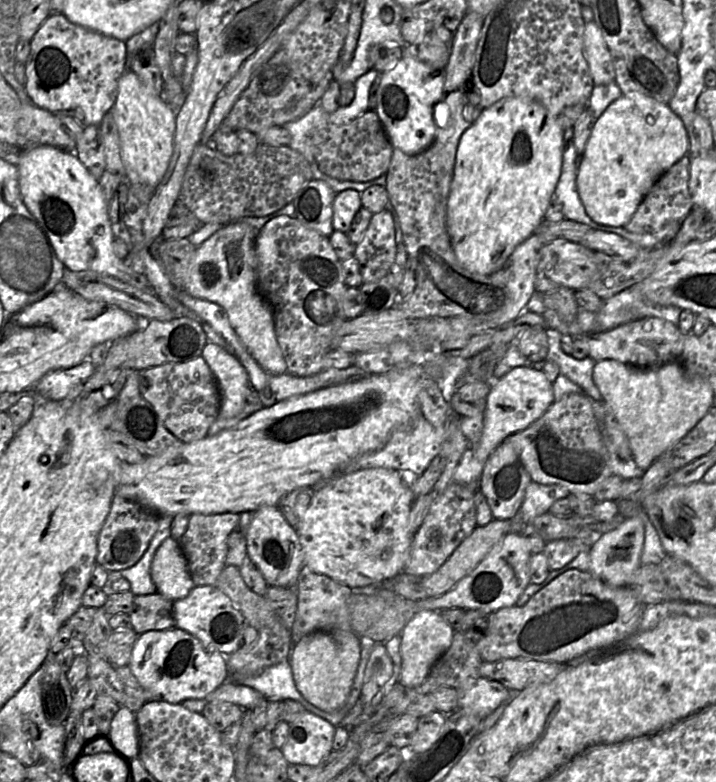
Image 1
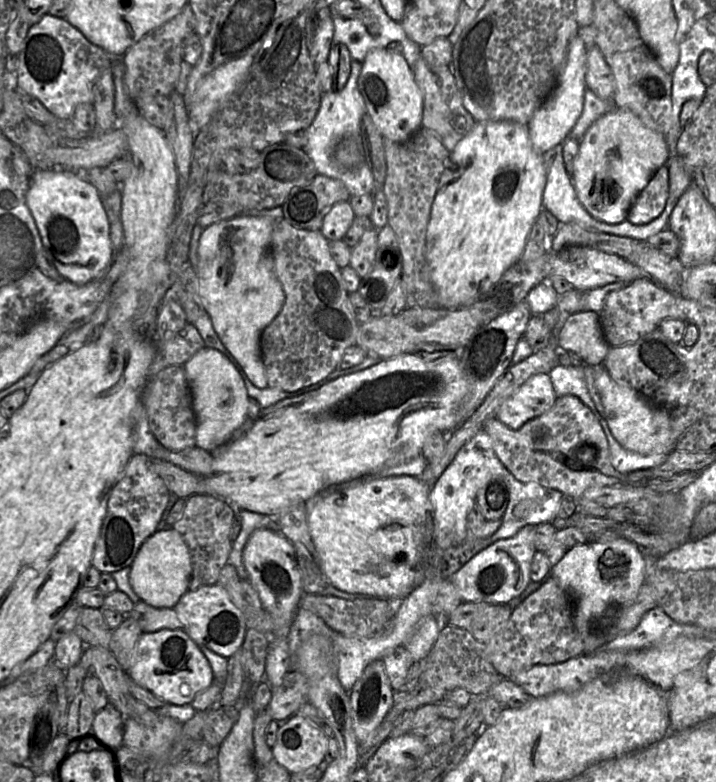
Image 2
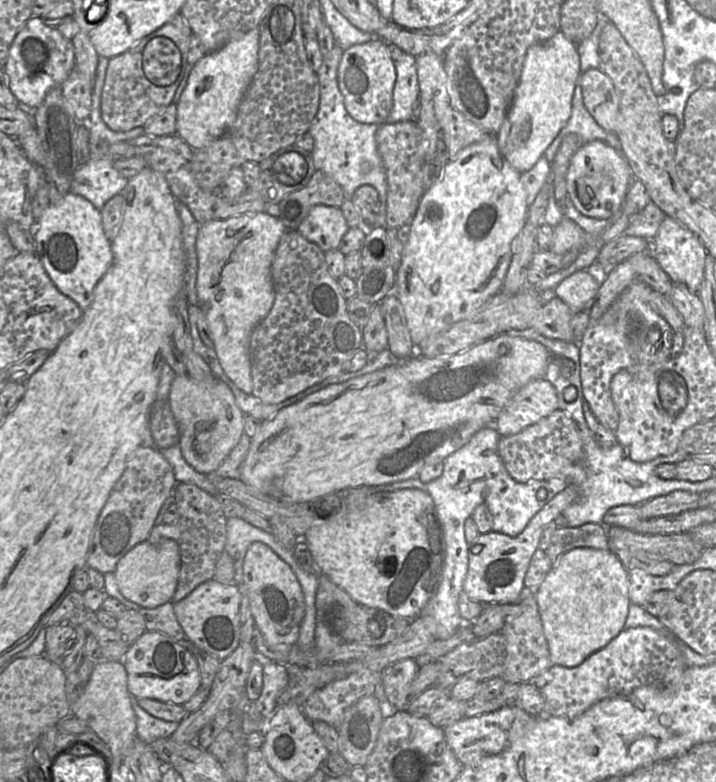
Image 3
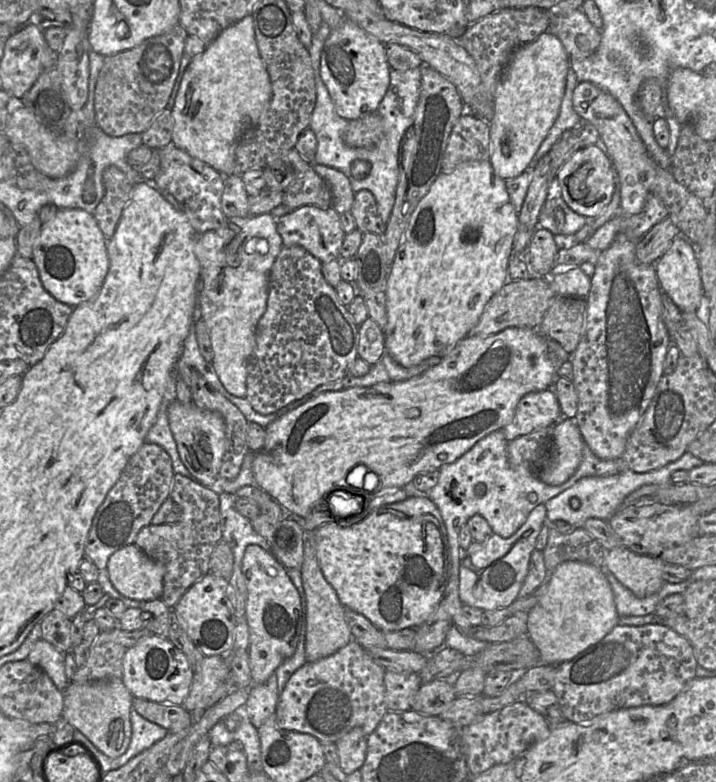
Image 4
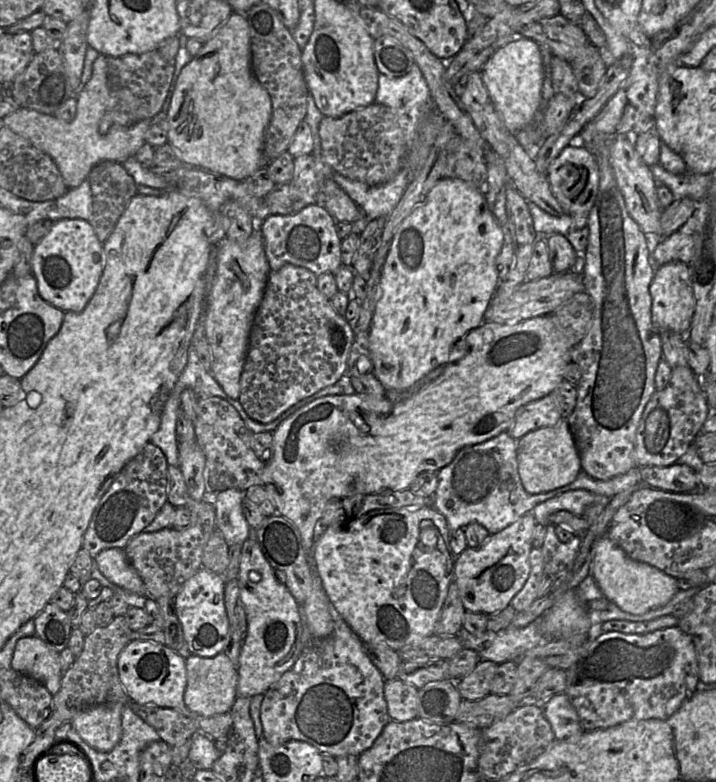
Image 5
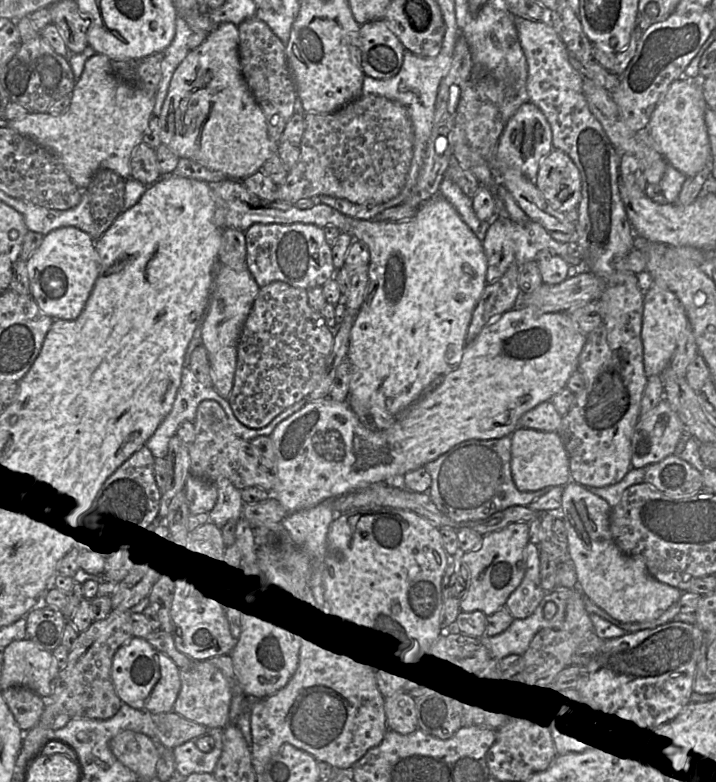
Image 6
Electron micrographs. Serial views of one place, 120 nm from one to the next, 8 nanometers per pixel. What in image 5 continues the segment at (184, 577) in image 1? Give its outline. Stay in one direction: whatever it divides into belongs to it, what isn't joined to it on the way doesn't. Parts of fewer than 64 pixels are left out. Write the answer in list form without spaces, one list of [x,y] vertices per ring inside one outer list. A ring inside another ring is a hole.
[[[124,549],[103,550],[96,556],[94,562],[100,572],[113,584],[124,590],[145,595],[143,580],[130,564]]]

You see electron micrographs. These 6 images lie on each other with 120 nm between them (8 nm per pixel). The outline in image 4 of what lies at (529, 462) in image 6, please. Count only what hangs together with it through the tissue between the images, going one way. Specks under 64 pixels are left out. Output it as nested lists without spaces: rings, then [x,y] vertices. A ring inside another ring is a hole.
[[[560,418],[552,427],[551,441],[551,455],[536,473],[546,484],[560,485],[578,469],[583,439],[573,419]]]

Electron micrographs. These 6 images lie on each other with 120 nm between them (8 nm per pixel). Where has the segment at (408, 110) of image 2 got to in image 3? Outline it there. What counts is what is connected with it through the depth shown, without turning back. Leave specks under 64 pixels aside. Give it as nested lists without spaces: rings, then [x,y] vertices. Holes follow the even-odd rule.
[[[376,38],[344,50],[337,68],[337,80],[345,108],[352,118],[363,123],[386,123],[393,107],[396,83],[395,61],[386,42]]]

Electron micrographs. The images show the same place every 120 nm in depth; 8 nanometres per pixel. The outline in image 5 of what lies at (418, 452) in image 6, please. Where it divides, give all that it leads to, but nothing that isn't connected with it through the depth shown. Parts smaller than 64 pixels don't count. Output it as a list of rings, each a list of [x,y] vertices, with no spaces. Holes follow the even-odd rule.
[[[545,315],[545,316],[538,316],[534,317],[525,321],[513,323],[513,324],[501,324],[496,322],[482,322],[477,328],[471,330],[467,335],[465,336],[465,341],[467,345],[467,352],[466,354],[459,359],[458,361],[454,363],[447,363],[444,367],[443,372],[435,379],[433,379],[430,382],[424,382],[423,384],[420,384],[413,390],[405,390],[405,391],[387,391],[385,393],[385,397],[383,398],[377,398],[370,395],[360,395],[357,393],[354,394],[340,394],[340,395],[329,395],[325,396],[319,399],[314,400],[313,402],[305,405],[304,407],[300,408],[296,412],[294,412],[291,416],[289,416],[287,419],[282,421],[278,427],[273,431],[273,456],[272,459],[265,464],[264,472],[263,472],[263,487],[268,492],[272,502],[274,503],[277,513],[281,516],[285,517],[286,519],[290,520],[299,530],[301,539],[302,539],[302,545],[306,552],[308,552],[309,555],[311,555],[311,563],[312,563],[312,552],[314,549],[314,545],[318,536],[318,521],[322,515],[323,510],[325,509],[326,505],[330,501],[337,501],[338,499],[344,498],[344,497],[350,497],[355,495],[366,495],[374,492],[378,492],[385,489],[390,489],[394,491],[398,490],[406,490],[408,489],[415,478],[422,472],[438,472],[441,468],[448,465],[455,457],[457,452],[462,449],[463,447],[478,444],[481,442],[484,442],[486,440],[489,440],[497,435],[499,435],[501,432],[507,431],[514,421],[515,415],[517,410],[522,407],[525,404],[528,404],[532,401],[535,401],[537,399],[540,399],[546,395],[551,394],[558,386],[559,384],[564,380],[564,375],[566,371],[566,367],[568,363],[573,360],[573,348],[570,345],[569,341],[567,340],[566,336],[563,334],[561,329],[558,327],[558,323],[555,320],[553,316]]]

